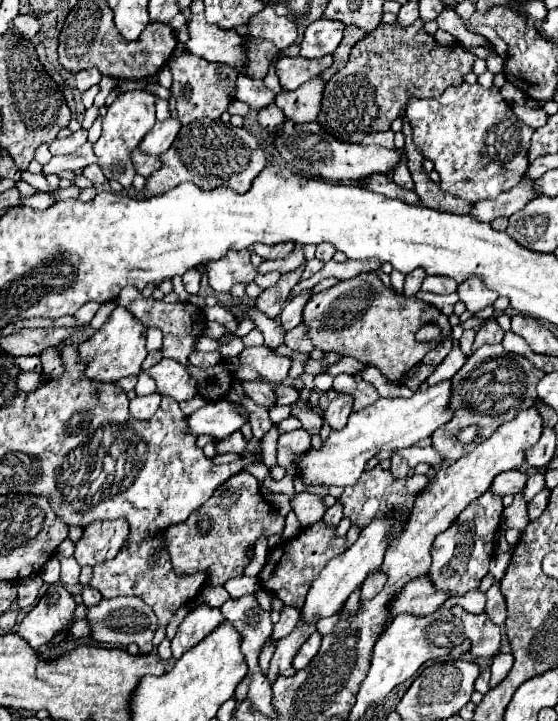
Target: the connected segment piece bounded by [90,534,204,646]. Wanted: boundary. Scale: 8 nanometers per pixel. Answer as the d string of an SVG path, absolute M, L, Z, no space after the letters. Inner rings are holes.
M158 534L158 538L152 538L150 542L140 542L138 546L128 546L128 548L120 550L120 554L116 558L94 568L94 576L90 582L90 586L96 588L104 598L138 596L150 608L154 608L154 612L158 616L158 630L154 634L154 646L158 646L164 640L166 624L174 616L174 612L180 606L184 606L188 600L196 598L202 584L204 584L202 572L190 574L190 576L176 576L172 572L170 556L166 554L166 548L162 546L162 534Z

